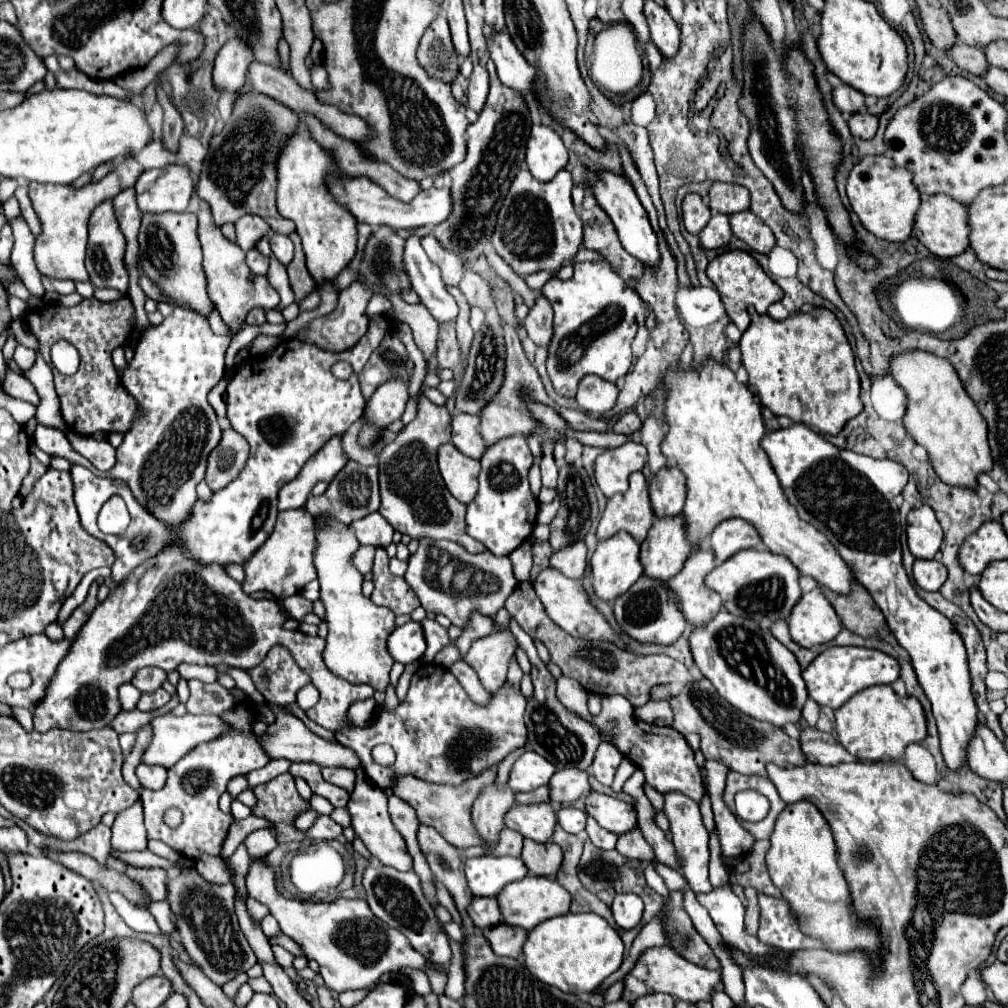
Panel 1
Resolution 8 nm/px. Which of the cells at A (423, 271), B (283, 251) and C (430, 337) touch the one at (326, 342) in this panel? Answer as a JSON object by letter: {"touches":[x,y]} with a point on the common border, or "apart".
{"A":{"touches":[405,268]},"B":"apart","C":{"touches":[391,293]}}

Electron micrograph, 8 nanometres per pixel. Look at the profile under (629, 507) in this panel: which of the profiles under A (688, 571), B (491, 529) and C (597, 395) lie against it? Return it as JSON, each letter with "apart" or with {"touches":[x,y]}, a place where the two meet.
{"A":"apart","B":"apart","C":"apart"}

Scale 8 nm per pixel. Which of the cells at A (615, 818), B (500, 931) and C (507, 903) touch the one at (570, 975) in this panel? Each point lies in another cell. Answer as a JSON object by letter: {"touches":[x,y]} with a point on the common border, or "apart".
{"A":"apart","B":{"touches":[523,944]},"C":{"touches":[548,919]}}

